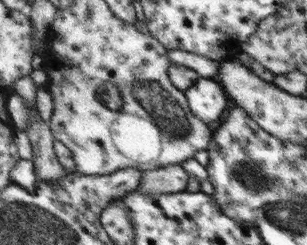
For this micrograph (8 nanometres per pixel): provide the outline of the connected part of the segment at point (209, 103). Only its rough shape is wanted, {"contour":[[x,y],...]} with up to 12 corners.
{"contour":[[200,77],[184,94],[191,112],[217,121],[228,96],[217,79]]}

